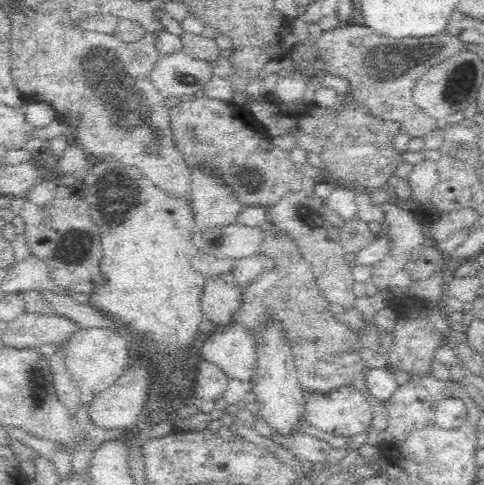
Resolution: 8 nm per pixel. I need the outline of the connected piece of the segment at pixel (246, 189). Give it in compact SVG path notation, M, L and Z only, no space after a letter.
M202 94L189 95L170 110L170 124L174 124L174 136L178 136L178 148L182 148L184 156L192 158L208 158L220 171L226 185L234 191L234 195L245 206L262 205L271 207L280 202L290 191L298 191L302 186L305 173L292 162L290 152L271 143L271 135L267 128L260 124L245 104L216 100Z

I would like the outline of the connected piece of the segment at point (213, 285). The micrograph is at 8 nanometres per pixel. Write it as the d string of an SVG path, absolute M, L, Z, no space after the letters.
M224 274L216 280L208 280L202 296L202 312L204 316L210 316L206 320L218 328L234 324L232 316L240 308L240 296L242 290L238 284L234 284L230 274Z

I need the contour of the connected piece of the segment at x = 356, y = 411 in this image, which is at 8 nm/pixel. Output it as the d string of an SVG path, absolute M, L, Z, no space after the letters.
M353 384L346 385L327 393L305 391L304 418L312 426L317 434L324 437L343 436L350 439L360 432L364 432L372 422L372 408L365 393L356 388Z

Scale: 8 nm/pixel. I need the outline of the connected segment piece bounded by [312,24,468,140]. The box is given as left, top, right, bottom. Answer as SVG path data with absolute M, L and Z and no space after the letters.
M349 24L345 27L335 27L333 30L322 31L320 36L313 36L312 40L319 48L319 57L324 64L324 73L321 70L315 73L315 77L323 77L325 75L340 76L348 82L350 90L350 98L339 98L342 102L348 104L359 104L368 106L370 112L376 118L382 120L392 120L400 124L400 130L406 133L413 140L421 140L426 132L430 132L434 128L434 124L416 124L422 122L420 118L424 116L420 112L420 108L416 108L414 104L410 104L410 94L414 88L418 78L422 76L422 72L430 68L433 64L440 64L441 60L448 58L450 55L468 51L468 44L462 44L455 36L448 34L438 34L438 36L430 36L430 38L390 38L374 32L370 27L362 24Z

